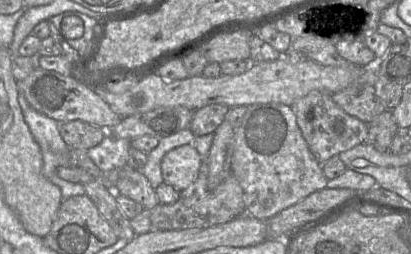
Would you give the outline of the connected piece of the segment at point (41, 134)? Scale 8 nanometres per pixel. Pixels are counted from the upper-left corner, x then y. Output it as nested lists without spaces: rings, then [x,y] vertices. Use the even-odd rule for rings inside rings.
[[[20,91],[18,102],[26,124],[40,146],[43,156],[43,175],[60,188],[63,200],[85,195],[86,191],[82,184],[72,183],[57,176],[58,167],[78,167],[75,166],[73,151],[60,135],[58,122],[32,108]]]

